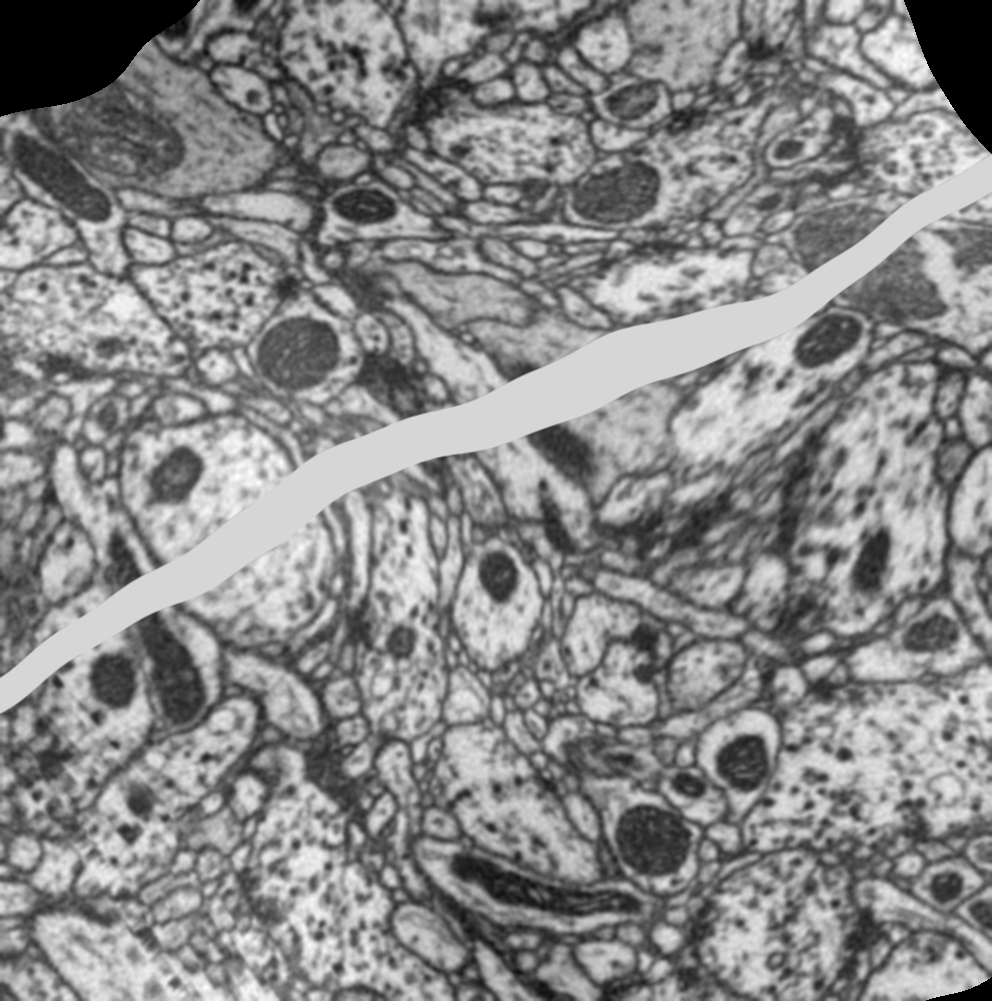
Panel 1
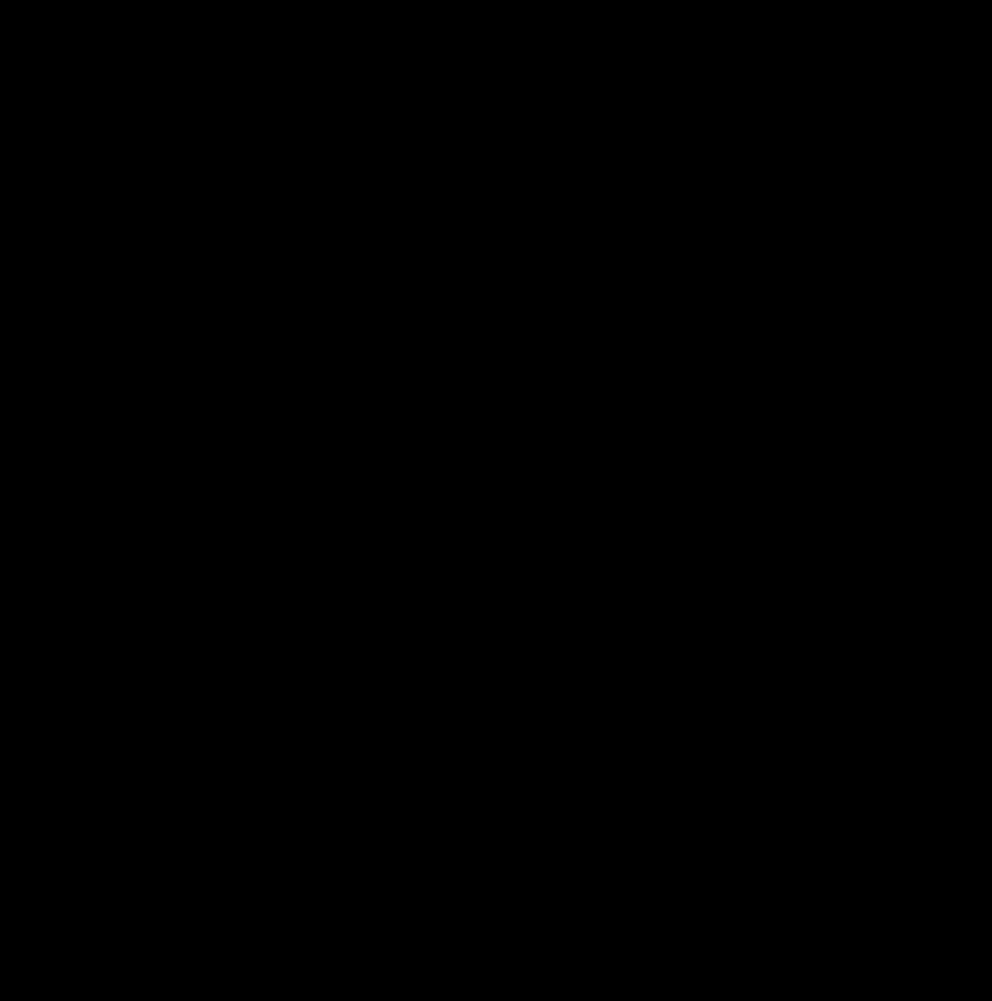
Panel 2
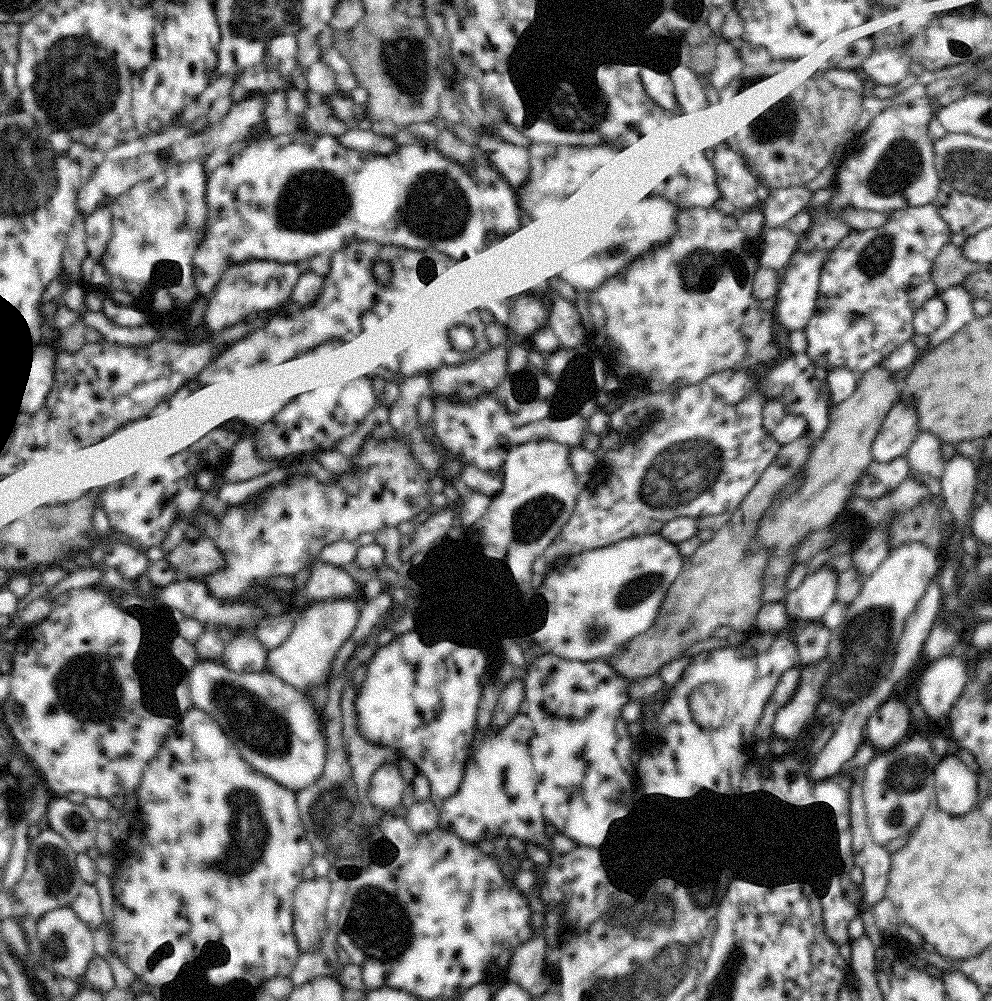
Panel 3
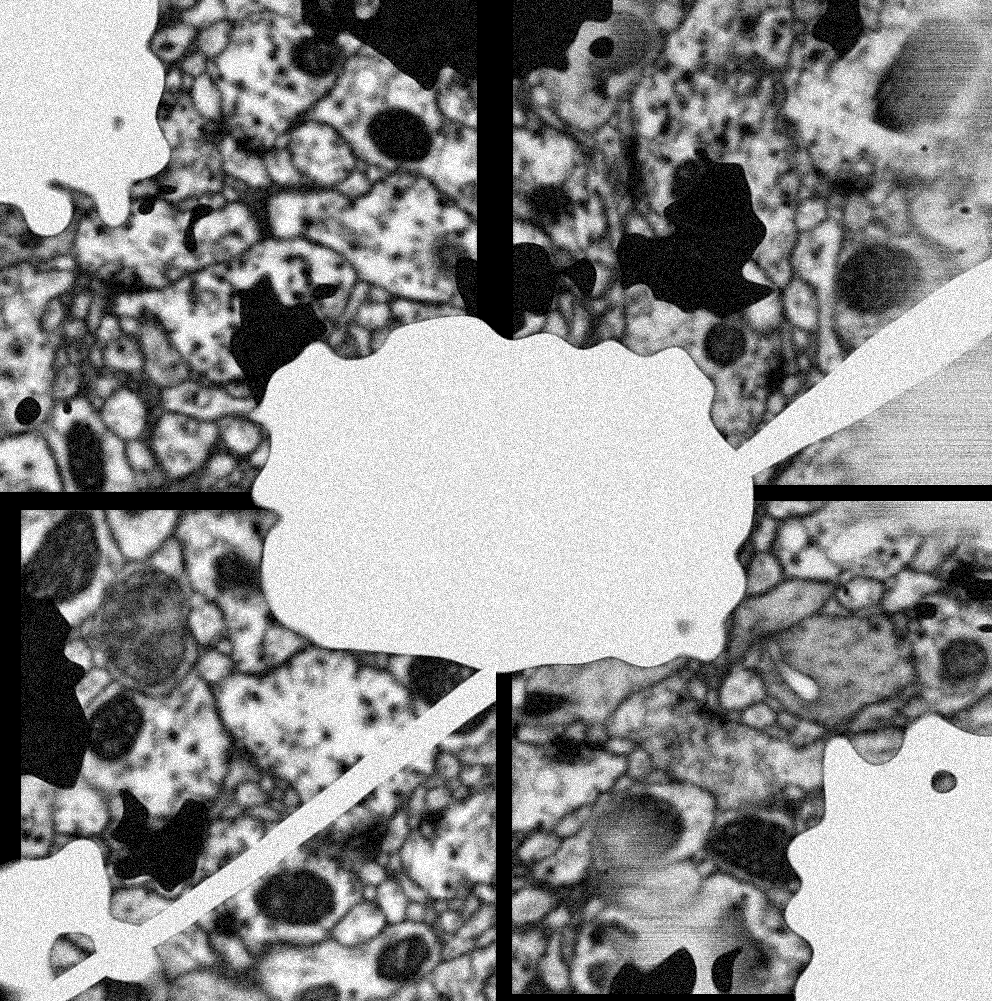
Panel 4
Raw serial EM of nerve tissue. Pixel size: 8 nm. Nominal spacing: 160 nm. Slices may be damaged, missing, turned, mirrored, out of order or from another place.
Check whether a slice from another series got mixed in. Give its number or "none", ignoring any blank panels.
none

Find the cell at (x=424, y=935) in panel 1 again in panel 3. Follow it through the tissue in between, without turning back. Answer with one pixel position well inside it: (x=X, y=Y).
(x=259, y=285)

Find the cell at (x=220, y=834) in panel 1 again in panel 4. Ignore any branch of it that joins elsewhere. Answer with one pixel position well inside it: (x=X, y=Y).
(x=597, y=68)

